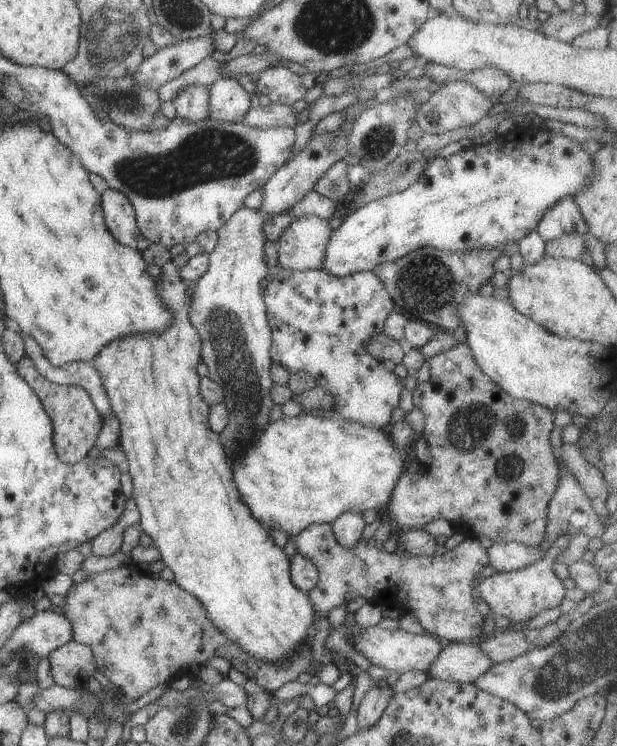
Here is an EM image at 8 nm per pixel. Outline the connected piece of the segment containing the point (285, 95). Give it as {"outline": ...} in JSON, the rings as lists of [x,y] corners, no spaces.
{"outline":[[[282,65],[263,70],[259,77],[257,92],[268,96],[272,103],[292,106],[305,98],[302,77]]]}

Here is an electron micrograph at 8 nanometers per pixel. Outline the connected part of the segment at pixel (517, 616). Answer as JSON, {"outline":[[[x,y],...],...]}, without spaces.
{"outline":[[[564,535],[555,540],[538,562],[510,572],[496,572],[492,576],[483,578],[476,584],[477,596],[480,596],[496,616],[508,618],[513,626],[521,627],[524,623],[541,614],[542,611],[560,606],[566,594],[562,580],[554,573],[555,558],[570,542],[572,535]]]}

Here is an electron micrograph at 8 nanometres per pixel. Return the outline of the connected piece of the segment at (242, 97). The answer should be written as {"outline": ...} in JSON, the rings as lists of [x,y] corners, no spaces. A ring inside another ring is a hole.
{"outline":[[[238,77],[218,78],[209,90],[209,117],[240,123],[250,110],[251,95],[242,88]]]}

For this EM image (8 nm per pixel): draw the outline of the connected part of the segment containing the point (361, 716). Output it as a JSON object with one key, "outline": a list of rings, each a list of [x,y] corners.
{"outline":[[[378,683],[365,694],[356,714],[359,730],[370,728],[380,720],[392,696],[392,687],[388,684],[386,687],[379,687]]]}

